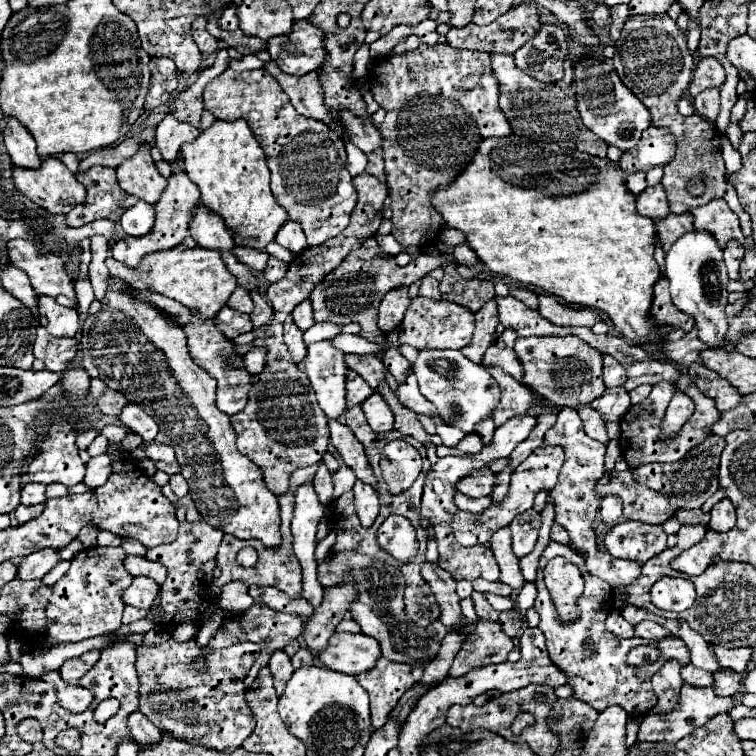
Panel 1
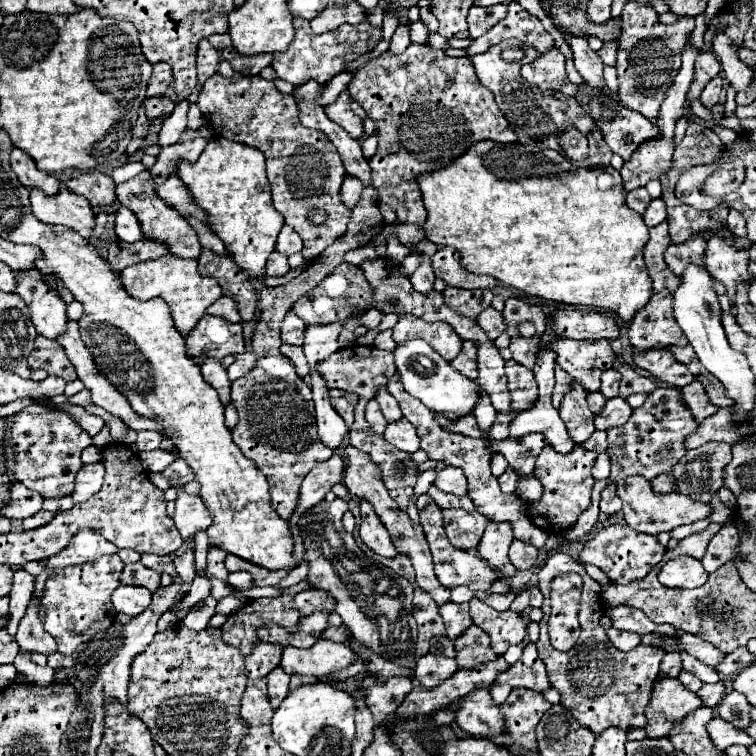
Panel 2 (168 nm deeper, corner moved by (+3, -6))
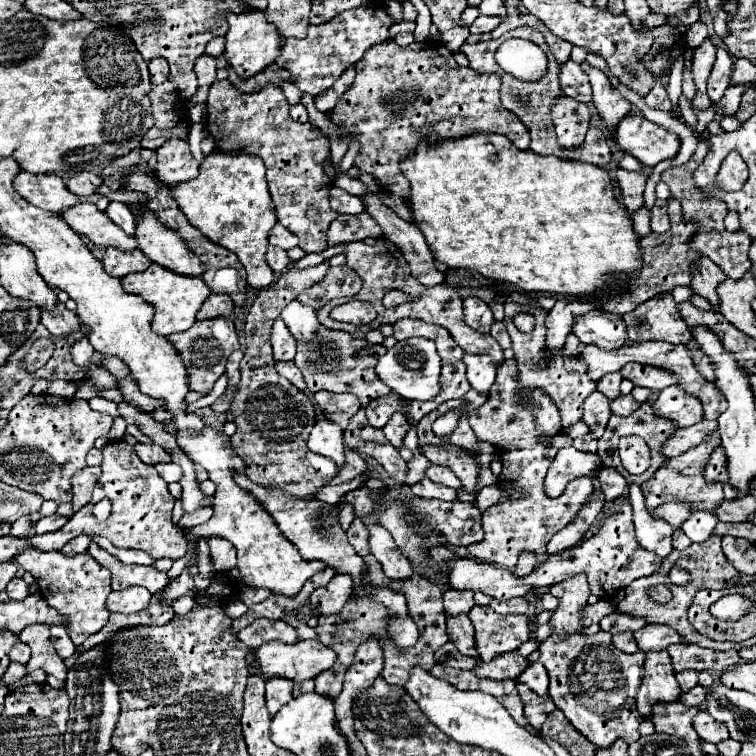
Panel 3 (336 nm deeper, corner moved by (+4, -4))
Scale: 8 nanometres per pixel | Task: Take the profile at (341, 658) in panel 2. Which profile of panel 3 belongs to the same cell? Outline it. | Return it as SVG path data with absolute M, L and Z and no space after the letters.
M299 640L295 644L283 644L283 642L267 642L261 644L255 650L255 664L259 664L259 672L265 680L269 678L289 678L293 682L303 682L309 678L315 678L317 674L321 674L323 670L331 668L335 664L335 652L331 648L327 648L325 644L321 644L319 640Z

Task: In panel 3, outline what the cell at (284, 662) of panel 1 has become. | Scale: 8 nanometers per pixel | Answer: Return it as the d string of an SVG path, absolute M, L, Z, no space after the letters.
M273 678L267 680L267 690L265 690L265 700L267 700L267 710L271 716L279 712L281 706L285 706L293 698L293 682L287 678Z

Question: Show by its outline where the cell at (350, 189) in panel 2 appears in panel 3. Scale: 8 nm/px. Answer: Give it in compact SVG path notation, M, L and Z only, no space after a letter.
M335 186L331 190L331 210L335 210L337 214L353 214L353 216L357 216L365 208L363 208L363 202L357 196L351 196L345 190Z

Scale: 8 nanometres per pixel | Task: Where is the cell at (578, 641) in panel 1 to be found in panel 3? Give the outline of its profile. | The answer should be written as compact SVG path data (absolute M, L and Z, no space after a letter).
M579 574L565 582L551 586L551 594L557 596L561 600L561 604L553 612L553 618L549 622L553 626L553 634L547 640L543 640L541 648L539 648L539 652L541 652L539 662L549 672L549 696L553 698L555 706L567 716L567 720L597 748L607 748L617 738L623 738L627 744L633 744L639 738L637 728L643 720L635 708L635 694L637 694L637 688L643 678L643 658L645 658L643 652L635 652L635 654L619 652L611 644L611 634L607 634L607 632L597 632L593 636L583 636L583 634L575 632L575 628L581 628L581 622L579 622L581 610L587 606L587 598L591 596L587 576Z

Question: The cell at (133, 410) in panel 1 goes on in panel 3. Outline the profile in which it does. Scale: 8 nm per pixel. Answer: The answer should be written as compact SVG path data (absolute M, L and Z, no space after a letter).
M135 444L135 452L139 454L139 458L145 462L145 464L159 464L159 462L171 462L171 456L157 444Z

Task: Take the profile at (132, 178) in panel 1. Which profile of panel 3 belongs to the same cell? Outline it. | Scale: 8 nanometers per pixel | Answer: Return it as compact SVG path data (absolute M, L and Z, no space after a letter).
M143 212L137 220L135 238L139 240L139 250L153 262L181 276L201 276L205 266L197 256L183 244L179 232L165 228L151 212Z

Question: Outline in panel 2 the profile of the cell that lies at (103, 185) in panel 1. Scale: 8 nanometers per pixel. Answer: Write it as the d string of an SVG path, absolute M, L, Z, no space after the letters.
M82 172L80 176L68 180L66 186L68 190L88 198L94 212L110 214L112 208L116 208L116 194L114 194L116 184L112 182L110 176L102 172Z

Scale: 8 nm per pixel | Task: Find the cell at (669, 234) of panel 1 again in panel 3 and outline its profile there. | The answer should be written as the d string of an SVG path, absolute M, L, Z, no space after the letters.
M703 256L699 262L699 268L695 270L693 266L693 280L691 280L691 288L693 292L701 294L703 298L709 300L709 304L713 306L715 312L719 312L719 294L715 292L715 288L719 286L719 280L725 280L727 276L721 272L721 268L711 262L707 256Z

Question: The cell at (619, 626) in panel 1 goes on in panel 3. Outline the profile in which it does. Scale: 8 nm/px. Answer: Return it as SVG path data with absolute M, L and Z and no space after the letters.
M621 632L621 634L613 636L613 644L615 644L615 648L619 648L625 654L635 654L639 650L633 640L633 632Z

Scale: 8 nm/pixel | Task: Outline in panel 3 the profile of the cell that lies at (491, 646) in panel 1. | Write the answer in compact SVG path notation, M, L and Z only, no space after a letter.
M467 614L465 616L447 616L447 636L449 636L449 642L453 642L461 654L477 658L475 630Z

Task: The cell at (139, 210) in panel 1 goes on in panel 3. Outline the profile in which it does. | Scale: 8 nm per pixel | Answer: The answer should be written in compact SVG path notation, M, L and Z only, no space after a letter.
M111 202L105 210L105 214L117 224L121 226L127 234L135 234L135 216L131 214L131 210L127 208L127 204L123 202Z

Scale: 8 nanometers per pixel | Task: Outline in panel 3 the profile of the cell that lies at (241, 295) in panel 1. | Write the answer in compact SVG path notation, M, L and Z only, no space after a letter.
M211 292L209 298L203 302L201 310L197 312L197 320L211 320L211 318L231 318L233 320L233 302L227 294Z

